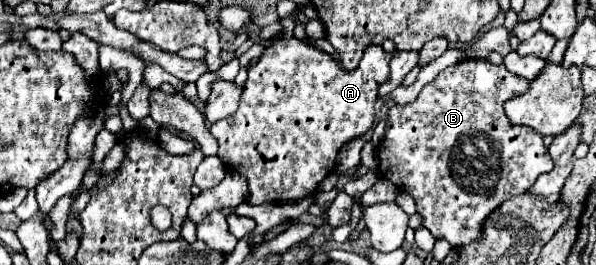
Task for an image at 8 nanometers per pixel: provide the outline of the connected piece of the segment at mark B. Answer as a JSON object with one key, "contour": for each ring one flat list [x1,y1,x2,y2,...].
{"contour":[[463,59,425,85,413,103,393,105,387,111,385,139,379,145,379,175,413,195,417,213,423,215,423,225,433,237,443,237,453,247,479,239,481,225,495,207,525,193,541,173,553,169,551,157,545,157,543,137,531,127,513,125,503,111,503,103,525,93,527,87,529,81,513,75,505,65,493,65,487,59]]}

